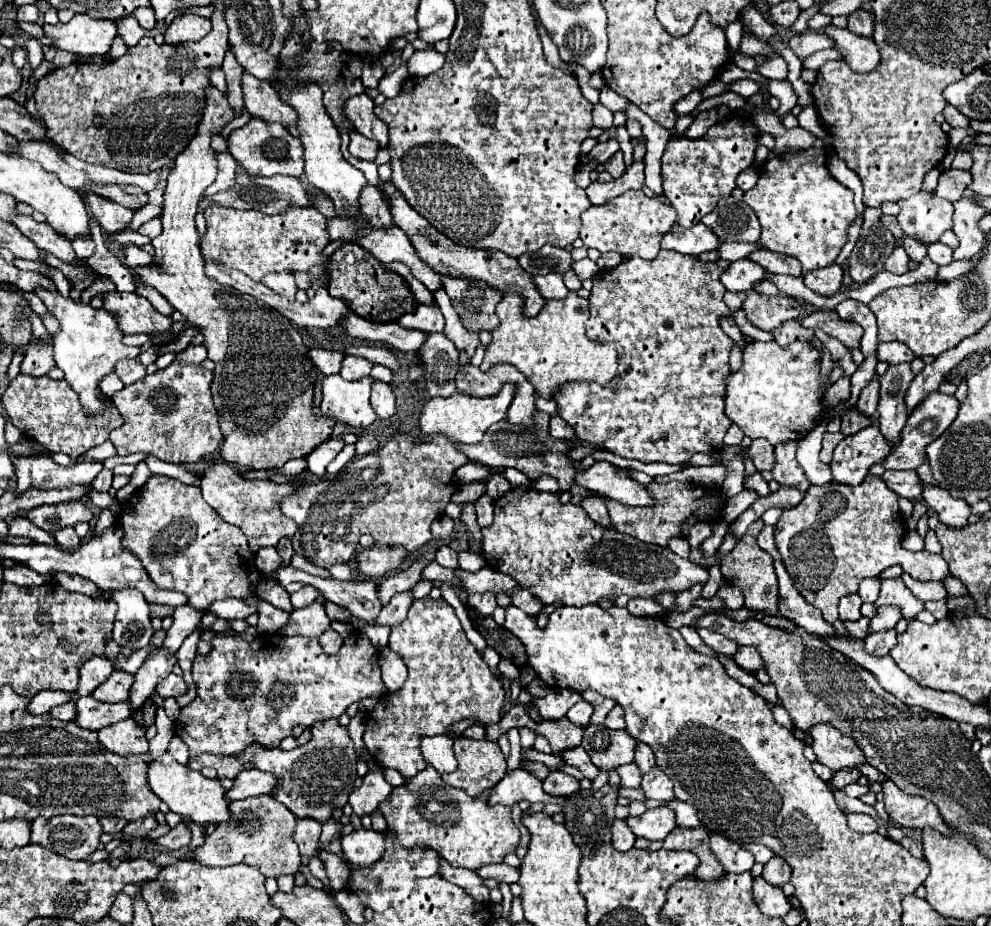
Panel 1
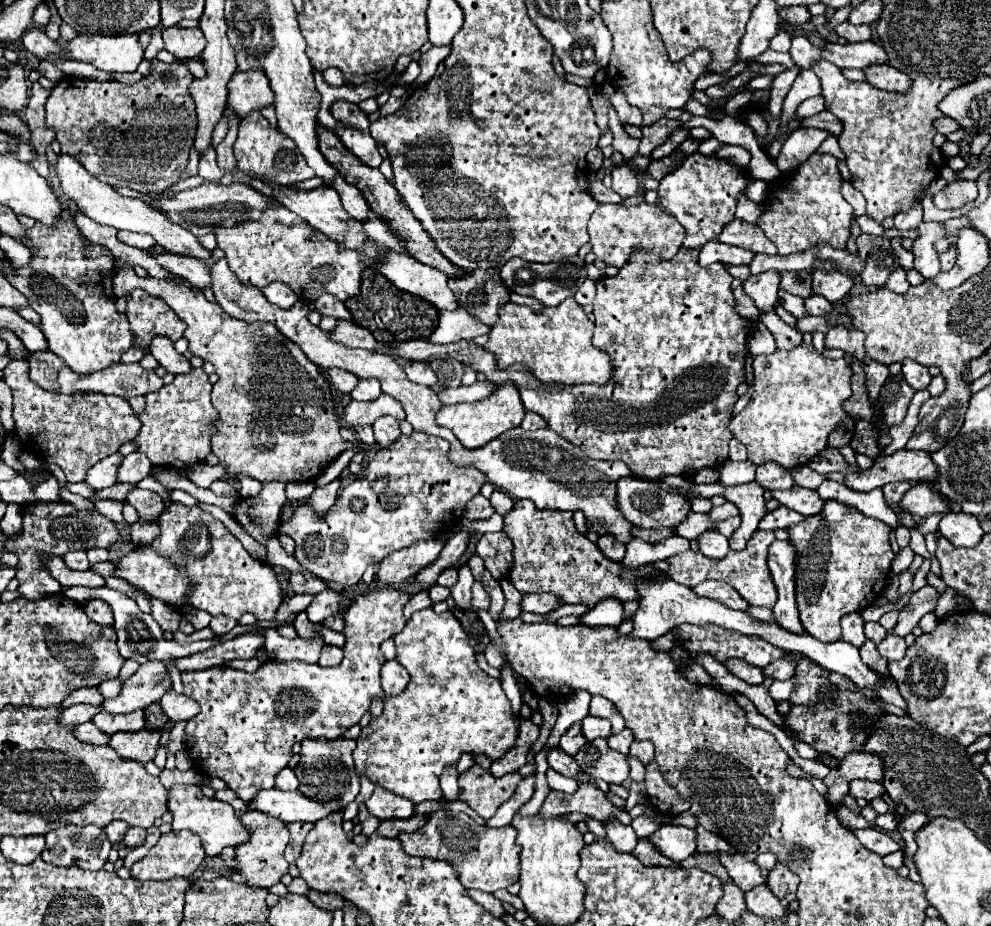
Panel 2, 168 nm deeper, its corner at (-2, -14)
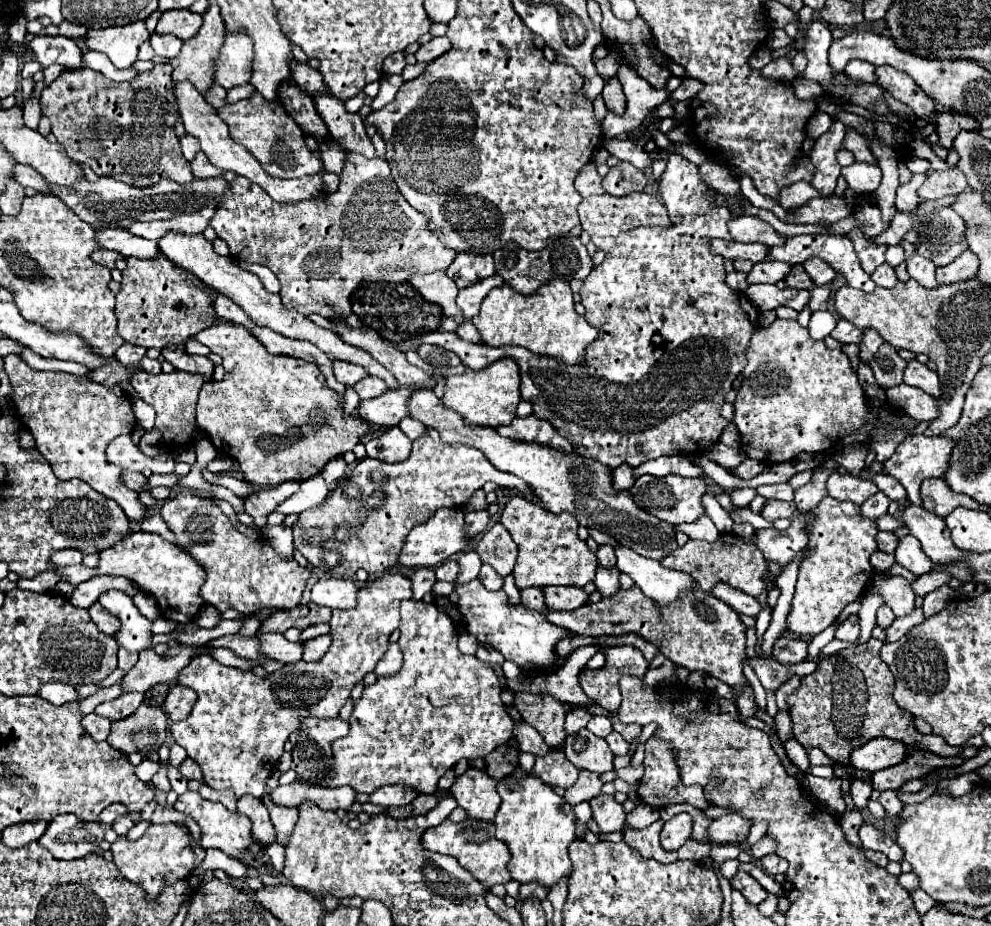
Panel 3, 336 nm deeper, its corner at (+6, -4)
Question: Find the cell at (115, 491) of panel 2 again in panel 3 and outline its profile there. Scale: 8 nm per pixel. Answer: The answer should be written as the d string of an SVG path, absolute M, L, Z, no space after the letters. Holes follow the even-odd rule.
M123 472L121 474L121 482L125 482L125 486L129 486L131 490L141 490L141 486L147 480L145 480L145 476L141 472Z

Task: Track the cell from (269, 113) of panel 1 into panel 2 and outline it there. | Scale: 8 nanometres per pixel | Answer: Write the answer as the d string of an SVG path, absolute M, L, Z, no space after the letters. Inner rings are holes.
M263 68L237 70L227 84L229 88L229 106L239 118L247 116L253 110L261 110L267 104L273 104L273 92Z

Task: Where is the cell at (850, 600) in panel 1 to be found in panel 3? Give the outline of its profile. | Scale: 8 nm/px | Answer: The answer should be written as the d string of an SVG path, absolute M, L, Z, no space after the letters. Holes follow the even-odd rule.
M851 614L849 618L845 618L845 620L839 624L839 628L837 628L837 632L835 632L835 638L837 638L837 640L845 640L845 642L849 642L849 644L855 644L855 642L859 640L859 616Z

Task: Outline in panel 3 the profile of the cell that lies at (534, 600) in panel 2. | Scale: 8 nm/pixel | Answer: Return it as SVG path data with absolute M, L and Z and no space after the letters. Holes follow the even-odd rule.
M545 586L543 598L547 608L555 610L575 610L587 602L587 594L583 588L575 586Z

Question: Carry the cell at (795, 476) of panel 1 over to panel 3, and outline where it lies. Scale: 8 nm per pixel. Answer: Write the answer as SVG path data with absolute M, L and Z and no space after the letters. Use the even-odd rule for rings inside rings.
M827 458L827 460L823 460L823 466L825 466L823 472L815 472L813 478L811 478L811 482L807 482L805 486L801 486L801 488L795 490L795 504L797 504L799 512L813 510L821 502L821 498L827 496L825 480L827 480L827 476L831 472L837 470L839 464L833 458Z

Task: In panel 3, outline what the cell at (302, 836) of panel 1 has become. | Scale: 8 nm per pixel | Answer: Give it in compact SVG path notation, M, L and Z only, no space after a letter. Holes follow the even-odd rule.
M265 794L261 800L263 800L263 804L267 806L267 810L269 810L269 814L271 814L271 820L273 820L275 828L277 828L277 842L279 842L281 846L285 846L287 840L289 840L289 834L293 832L293 826L297 824L297 810L277 806L275 802L271 802L269 794Z

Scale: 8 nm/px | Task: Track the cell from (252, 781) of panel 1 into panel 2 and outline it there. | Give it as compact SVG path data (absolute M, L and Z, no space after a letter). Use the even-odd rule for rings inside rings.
M277 788L261 792L261 796L257 796L257 800L253 800L253 804L249 804L249 808L275 816L283 822L317 822L333 812L343 810L343 806L339 802L319 804L319 802L303 796L299 790L283 792Z

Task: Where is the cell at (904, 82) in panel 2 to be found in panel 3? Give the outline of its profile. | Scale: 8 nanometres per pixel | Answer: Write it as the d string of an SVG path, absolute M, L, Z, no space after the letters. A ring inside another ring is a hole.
M877 66L875 68L877 84L883 86L895 100L909 106L915 116L933 116L935 114L935 102L913 82L913 78L905 76L905 72L893 70L891 66Z

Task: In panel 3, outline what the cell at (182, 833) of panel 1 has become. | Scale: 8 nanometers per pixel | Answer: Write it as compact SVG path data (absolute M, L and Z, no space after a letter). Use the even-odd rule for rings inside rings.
M151 824L147 832L135 842L129 842L125 836L121 836L115 844L111 844L111 852L119 872L127 880L141 884L149 898L155 898L165 884L191 874L195 866L195 852L191 848L191 840L191 832L181 824Z

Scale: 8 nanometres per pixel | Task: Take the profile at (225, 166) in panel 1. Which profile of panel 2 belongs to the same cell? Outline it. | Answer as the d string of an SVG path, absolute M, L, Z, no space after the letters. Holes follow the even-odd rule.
M209 146L201 154L201 160L199 160L199 176L203 176L209 182L215 182L215 184L223 178L223 172L219 170L219 166L215 162L215 148L213 146Z

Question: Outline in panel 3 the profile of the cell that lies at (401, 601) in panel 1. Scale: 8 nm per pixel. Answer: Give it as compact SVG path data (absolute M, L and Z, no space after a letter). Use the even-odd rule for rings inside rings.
M419 568L411 576L413 582L413 600L421 600L425 594L431 592L431 586L435 584L435 572L433 568Z

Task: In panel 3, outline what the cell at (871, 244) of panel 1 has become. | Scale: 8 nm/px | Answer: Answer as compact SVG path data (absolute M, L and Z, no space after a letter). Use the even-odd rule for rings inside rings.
M851 230L847 234L847 238L853 242L853 246L857 250L857 256L859 256L859 262L865 268L865 272L873 274L875 268L885 262L885 250L887 250L887 246L875 244L867 236L863 236L863 232L859 232L859 230Z

